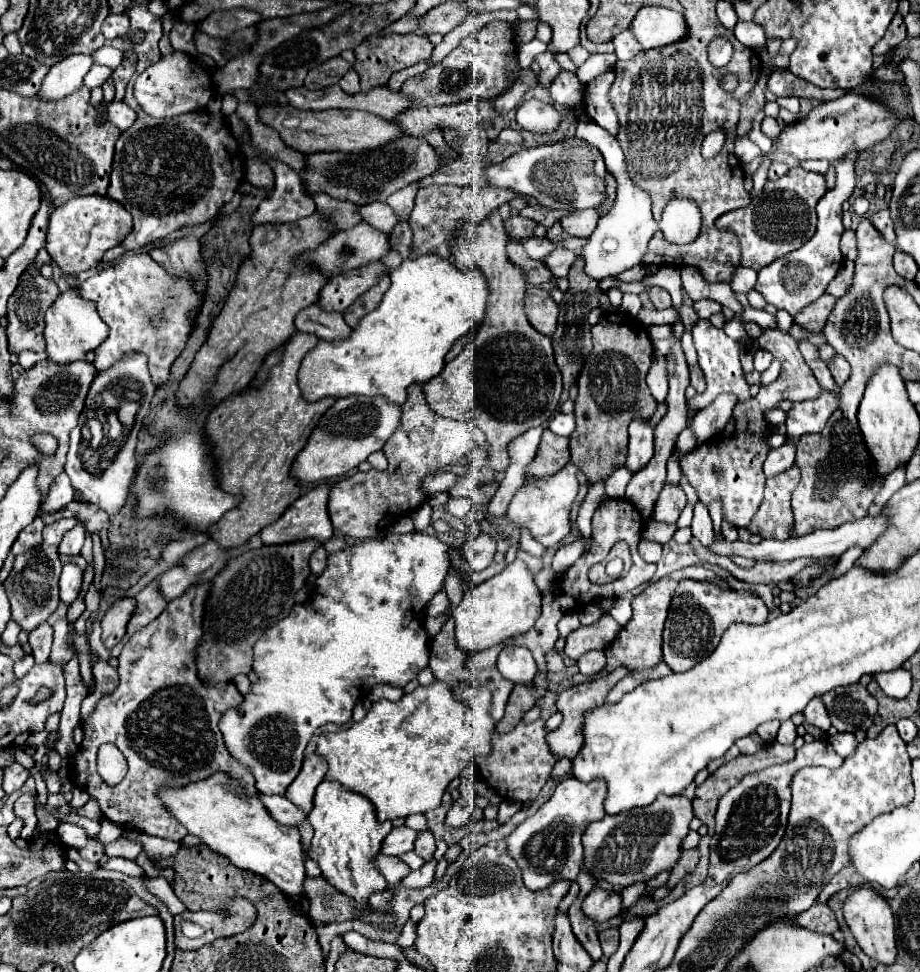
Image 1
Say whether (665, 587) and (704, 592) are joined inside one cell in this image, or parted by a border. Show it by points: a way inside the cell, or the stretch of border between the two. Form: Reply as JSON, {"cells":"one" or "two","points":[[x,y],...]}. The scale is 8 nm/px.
{"cells":"two","points":[[662,662],[662,634],[671,601],[679,583],[682,580],[695,580],[711,582],[719,587],[730,589]]}

